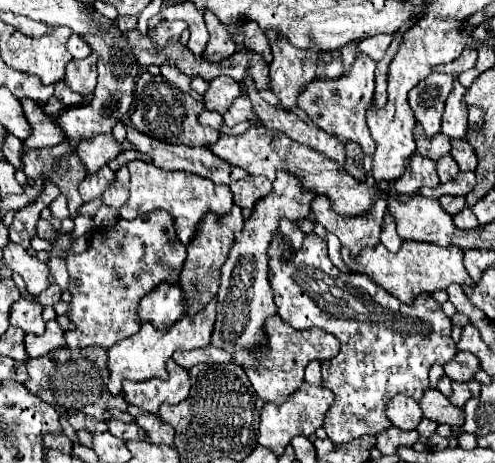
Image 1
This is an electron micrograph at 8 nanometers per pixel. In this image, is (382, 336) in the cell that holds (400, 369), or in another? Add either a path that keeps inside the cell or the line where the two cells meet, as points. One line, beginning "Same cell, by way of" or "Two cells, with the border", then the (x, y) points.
Same cell, by way of (404, 366), (394, 360)

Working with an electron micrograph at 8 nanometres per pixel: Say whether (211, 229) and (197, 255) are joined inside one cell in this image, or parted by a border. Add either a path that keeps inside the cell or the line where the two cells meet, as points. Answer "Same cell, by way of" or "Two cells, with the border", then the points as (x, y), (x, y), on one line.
Same cell, by way of (212, 247)

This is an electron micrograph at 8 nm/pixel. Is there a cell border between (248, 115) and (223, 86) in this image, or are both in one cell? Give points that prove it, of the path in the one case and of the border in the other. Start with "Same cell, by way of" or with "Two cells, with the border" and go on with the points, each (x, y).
Two cells, with the border (223, 116), (226, 114), (226, 111), (230, 109), (232, 103), (238, 97), (241, 97), (242, 95), (246, 94)

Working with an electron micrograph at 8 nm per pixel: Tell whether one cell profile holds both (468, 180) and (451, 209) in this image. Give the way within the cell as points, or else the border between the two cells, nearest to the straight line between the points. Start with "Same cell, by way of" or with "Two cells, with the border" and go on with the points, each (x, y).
Two cells, with the border (439, 200), (446, 195), (465, 196)

